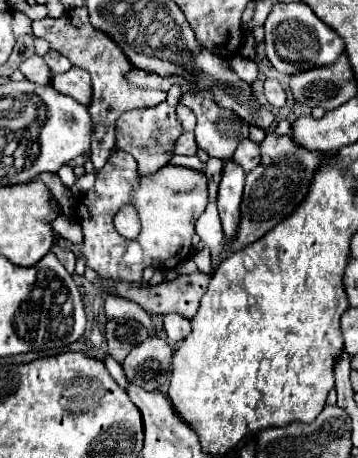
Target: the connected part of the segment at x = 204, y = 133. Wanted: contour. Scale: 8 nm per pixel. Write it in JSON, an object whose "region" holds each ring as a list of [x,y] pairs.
{"region":[[[189,93],[183,95],[181,101],[197,117],[197,145],[211,157],[229,159],[235,153],[239,141],[249,137],[249,125],[241,121],[241,117],[237,117],[233,111],[221,109],[213,101],[211,93]]]}

